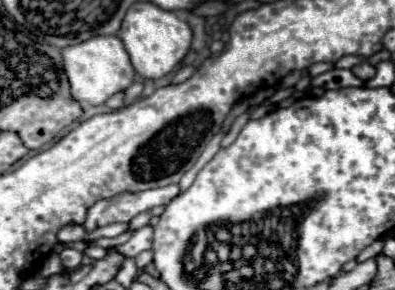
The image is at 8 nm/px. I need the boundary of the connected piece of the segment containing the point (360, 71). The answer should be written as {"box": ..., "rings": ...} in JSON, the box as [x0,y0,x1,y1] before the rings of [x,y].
{"box":[351,61,375,81],"rings":[[[361,61],[361,63],[359,63],[359,65],[355,65],[351,71],[353,71],[353,75],[355,75],[355,77],[359,77],[361,81],[367,81],[367,79],[371,79],[371,77],[375,75],[375,67],[373,67],[373,65],[369,65],[367,61]]]}

